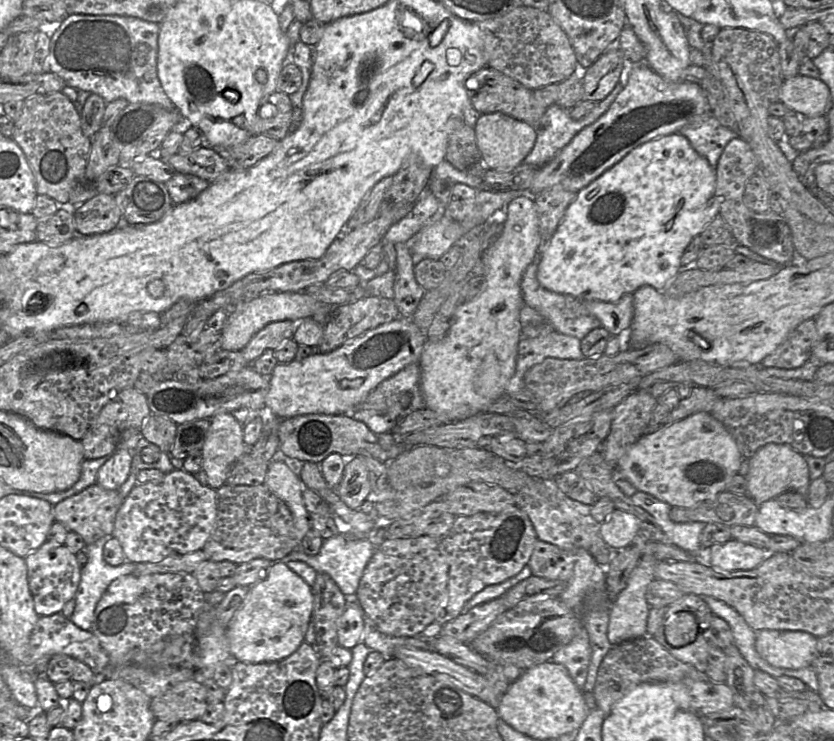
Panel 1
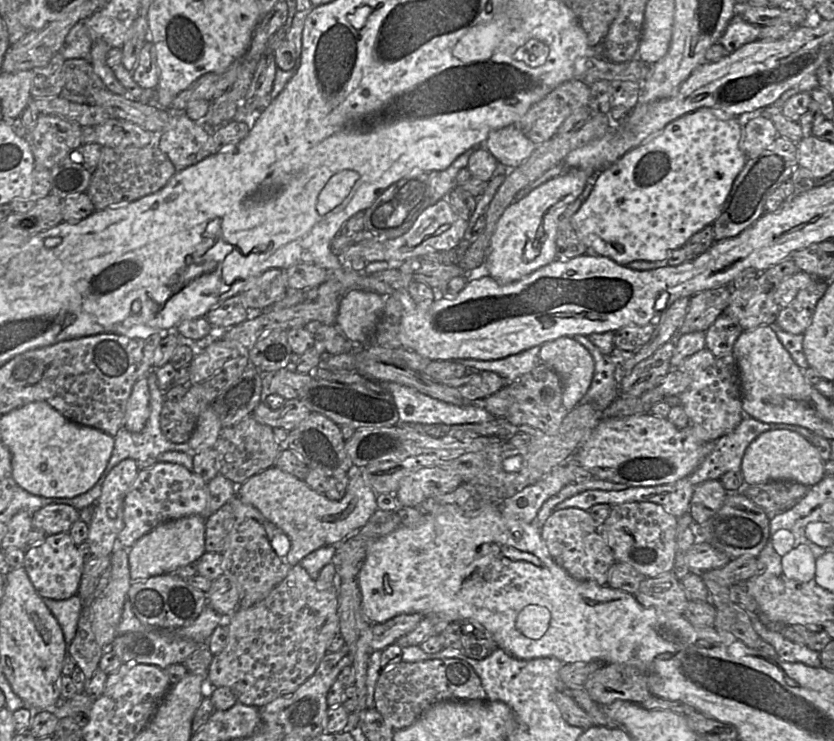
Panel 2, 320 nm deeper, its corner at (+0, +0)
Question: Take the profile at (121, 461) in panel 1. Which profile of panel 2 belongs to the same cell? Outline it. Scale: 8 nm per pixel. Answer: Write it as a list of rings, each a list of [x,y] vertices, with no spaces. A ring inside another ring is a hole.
[[[127,458],[115,465],[106,476],[101,494],[94,504],[91,522],[88,524],[89,533],[87,541],[93,556],[102,557],[111,555],[116,545],[118,545],[118,534],[124,527],[124,500],[138,472],[137,461]]]

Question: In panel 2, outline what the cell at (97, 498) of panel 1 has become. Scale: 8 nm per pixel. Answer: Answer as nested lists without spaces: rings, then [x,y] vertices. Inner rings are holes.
[[[49,504],[32,516],[33,529],[43,530],[46,535],[68,532],[80,519],[80,511],[67,504]]]

